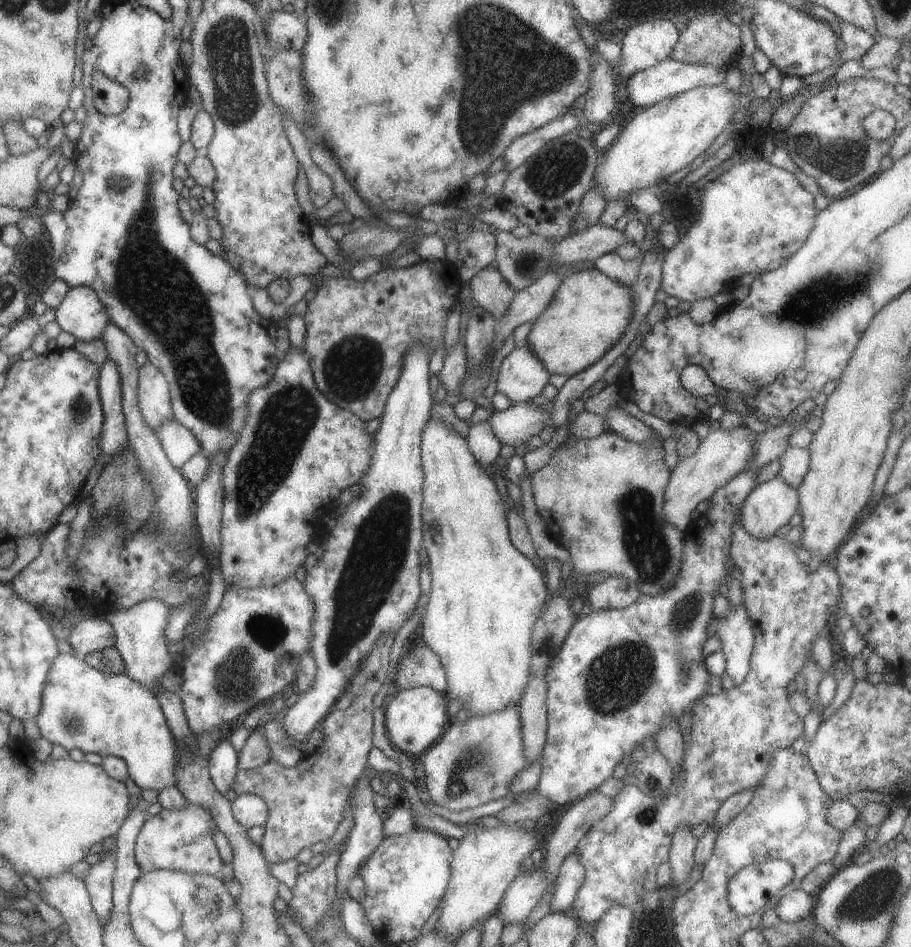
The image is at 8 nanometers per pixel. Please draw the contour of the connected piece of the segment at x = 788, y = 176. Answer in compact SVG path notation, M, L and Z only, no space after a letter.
M759 155L731 166L722 174L719 174L719 177L715 178L715 180L702 182L701 189L703 192L701 192L701 198L699 198L699 206L701 206L699 216L697 216L691 227L687 228L687 232L680 235L679 240L669 250L666 250L661 265L660 289L666 295L678 298L680 301L692 303L694 300L712 297L715 293L727 287L728 284L737 282L745 274L757 276L762 272L773 270L782 265L803 244L814 223L815 215L818 213L818 210L813 207L813 195L799 185L793 174L765 162Z

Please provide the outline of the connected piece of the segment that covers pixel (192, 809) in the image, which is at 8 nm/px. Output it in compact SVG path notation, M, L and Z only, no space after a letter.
M185 801L182 807L176 809L162 808L155 815L147 815L137 836L134 840L134 859L141 873L146 873L155 869L167 869L170 871L181 871L184 873L195 873L214 876L216 879L222 878L223 862L217 853L215 843L213 843L213 830L218 830L212 814L195 803Z

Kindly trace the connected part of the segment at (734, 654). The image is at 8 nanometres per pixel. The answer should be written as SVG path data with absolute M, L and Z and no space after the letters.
M743 606L730 607L721 618L713 618L708 633L715 633L721 641L725 667L718 677L722 690L736 687L747 674L754 639L746 610Z

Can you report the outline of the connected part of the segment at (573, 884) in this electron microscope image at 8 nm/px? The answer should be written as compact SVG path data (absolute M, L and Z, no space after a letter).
M574 849L559 865L556 879L553 882L550 912L565 912L569 908L583 877L584 868Z

